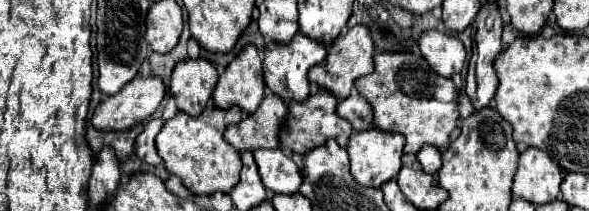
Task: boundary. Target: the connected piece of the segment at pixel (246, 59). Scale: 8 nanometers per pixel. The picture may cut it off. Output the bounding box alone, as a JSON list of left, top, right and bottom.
[214,44,264,114]

